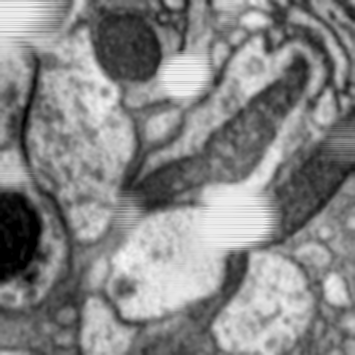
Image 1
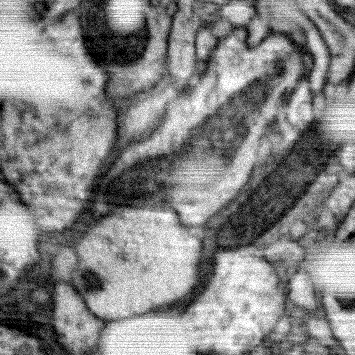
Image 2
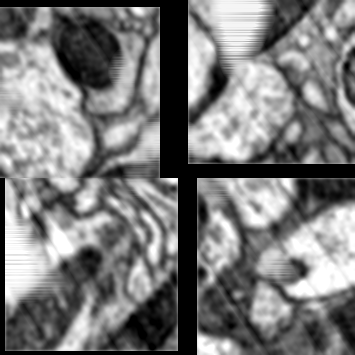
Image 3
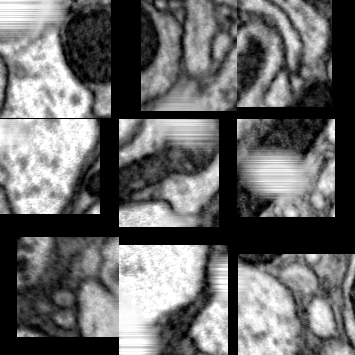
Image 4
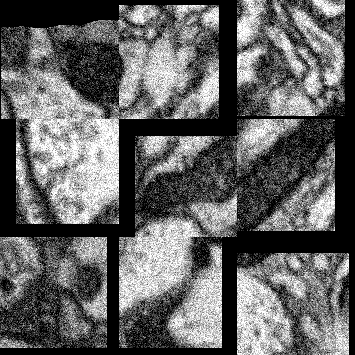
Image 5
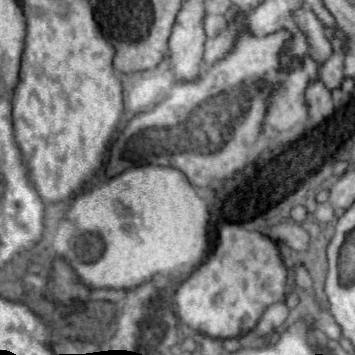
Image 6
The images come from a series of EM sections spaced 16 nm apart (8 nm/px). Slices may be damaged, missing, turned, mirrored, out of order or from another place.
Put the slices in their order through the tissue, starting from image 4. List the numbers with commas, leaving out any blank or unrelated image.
4, 1, 2, 3, 5, 6

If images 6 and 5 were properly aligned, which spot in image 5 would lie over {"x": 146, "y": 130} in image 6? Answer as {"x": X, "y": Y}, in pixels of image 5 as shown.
{"x": 161, "y": 178}

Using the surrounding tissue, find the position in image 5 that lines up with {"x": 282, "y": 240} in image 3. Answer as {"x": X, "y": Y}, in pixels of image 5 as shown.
{"x": 76, "y": 245}

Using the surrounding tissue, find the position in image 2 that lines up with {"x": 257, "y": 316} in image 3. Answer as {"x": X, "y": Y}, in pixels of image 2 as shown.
{"x": 64, "y": 323}

